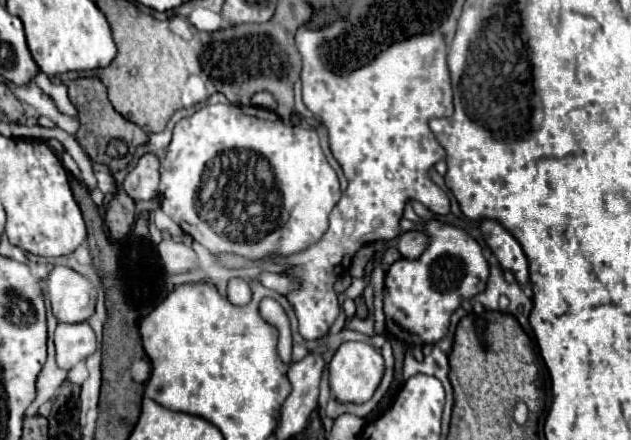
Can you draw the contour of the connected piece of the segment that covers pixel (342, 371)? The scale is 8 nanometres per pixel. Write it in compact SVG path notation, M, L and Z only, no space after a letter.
M346 341L338 347L334 357L330 359L328 371L330 371L330 389L338 401L342 401L342 403L364 403L374 395L374 391L378 389L378 385L382 381L384 357L372 345L358 343L358 341Z

